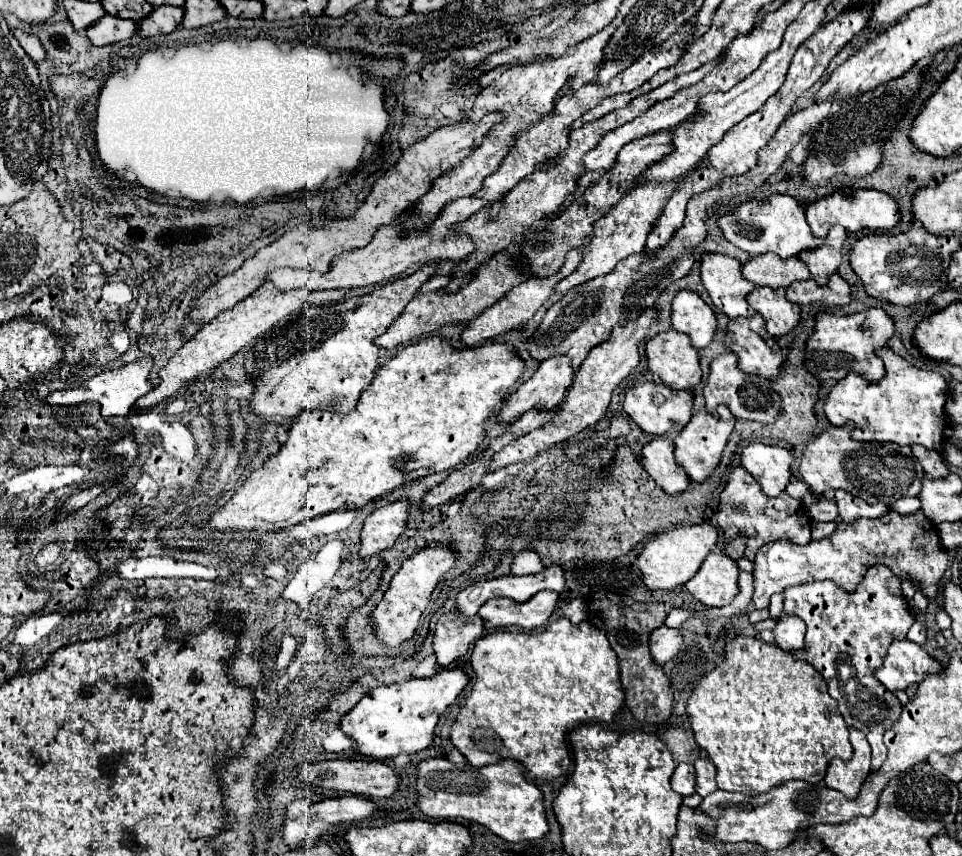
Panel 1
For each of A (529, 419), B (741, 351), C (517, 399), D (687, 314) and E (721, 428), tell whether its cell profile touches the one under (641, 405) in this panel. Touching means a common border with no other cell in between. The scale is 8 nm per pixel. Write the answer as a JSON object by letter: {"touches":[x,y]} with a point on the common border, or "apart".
{"A":"apart","B":"apart","C":"apart","D":"apart","E":{"touches":[688,421]}}

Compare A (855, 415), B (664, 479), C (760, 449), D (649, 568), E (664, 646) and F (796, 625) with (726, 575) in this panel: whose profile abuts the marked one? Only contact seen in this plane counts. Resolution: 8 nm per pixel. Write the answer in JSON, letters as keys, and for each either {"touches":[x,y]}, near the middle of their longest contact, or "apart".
{"A":"apart","B":"apart","C":"apart","D":{"touches":[699,566]},"E":"apart","F":"apart"}

